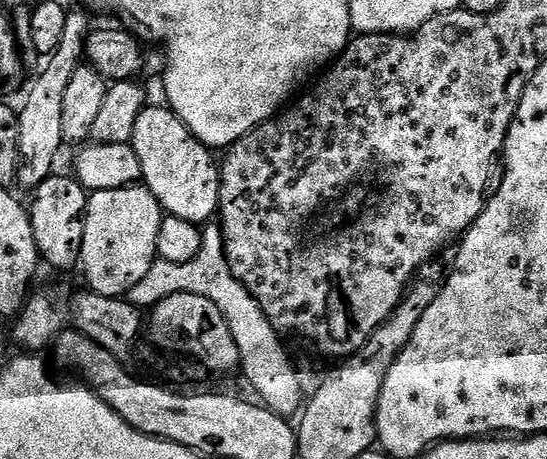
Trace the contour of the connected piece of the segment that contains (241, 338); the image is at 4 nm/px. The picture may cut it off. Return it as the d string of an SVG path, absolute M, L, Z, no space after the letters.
M208 226L203 229L204 245L194 258L185 264L166 264L157 262L150 266L150 274L138 282L130 293L130 299L137 308L150 310L162 298L170 298L170 294L198 294L202 298L210 298L218 310L222 310L222 318L226 318L226 326L230 326L230 334L238 346L240 355L239 371L244 372L248 384L260 395L259 403L277 415L285 418L301 411L306 400L306 391L300 385L300 376L296 373L288 354L284 350L281 333L262 314L262 308L250 293L230 274L230 266L224 253L224 236L219 227Z

